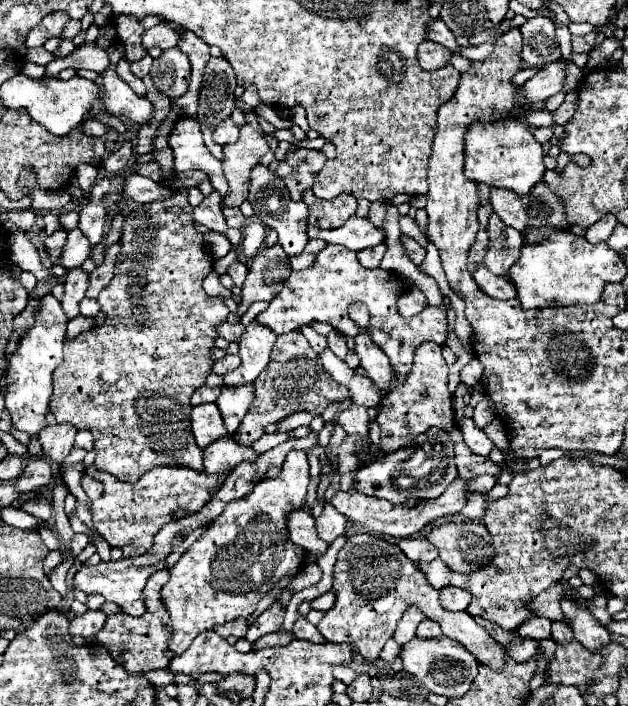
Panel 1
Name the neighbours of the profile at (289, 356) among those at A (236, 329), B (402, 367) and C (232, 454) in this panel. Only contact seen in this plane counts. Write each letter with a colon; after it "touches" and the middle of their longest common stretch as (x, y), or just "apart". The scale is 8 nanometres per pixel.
A: apart
B: touches (287, 332)
C: touches (240, 443)

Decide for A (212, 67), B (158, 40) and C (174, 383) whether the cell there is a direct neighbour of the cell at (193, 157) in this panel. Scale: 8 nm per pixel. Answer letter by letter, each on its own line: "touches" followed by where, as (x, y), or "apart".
A: touches (204, 141)
B: apart
C: touches (170, 134)

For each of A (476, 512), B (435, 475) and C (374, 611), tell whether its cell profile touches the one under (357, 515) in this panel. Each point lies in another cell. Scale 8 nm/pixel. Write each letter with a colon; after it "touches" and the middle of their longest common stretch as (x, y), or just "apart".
A: touches (465, 501)
B: touches (380, 497)
C: touches (371, 532)

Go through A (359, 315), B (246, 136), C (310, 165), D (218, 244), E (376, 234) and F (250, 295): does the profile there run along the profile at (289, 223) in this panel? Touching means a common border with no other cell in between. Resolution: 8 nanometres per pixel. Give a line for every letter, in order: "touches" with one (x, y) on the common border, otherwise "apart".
A: apart
B: touches (249, 180)
C: touches (286, 188)
D: apart
E: touches (307, 233)
F: touches (283, 249)

